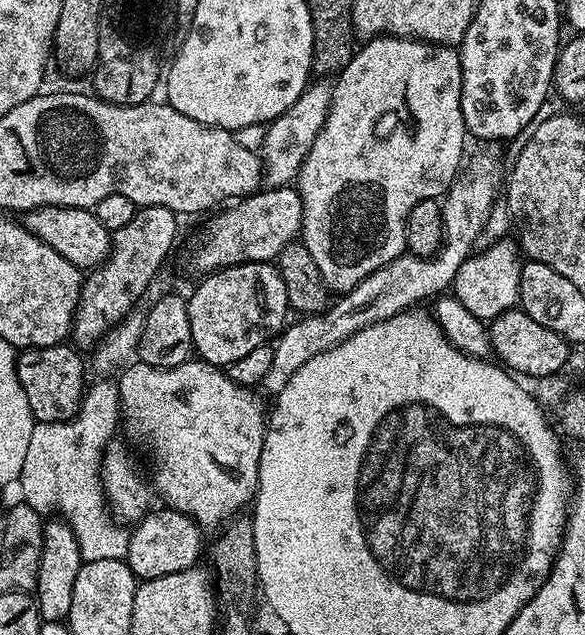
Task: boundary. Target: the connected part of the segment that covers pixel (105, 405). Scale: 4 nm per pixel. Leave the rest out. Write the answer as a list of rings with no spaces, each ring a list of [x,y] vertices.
[[[99,379],[84,392],[83,404],[70,421],[35,424],[33,435],[29,435],[25,463],[21,463],[17,489],[23,492],[22,500],[41,515],[58,515],[66,521],[73,535],[77,535],[77,547],[84,561],[122,561],[127,556],[128,530],[113,520],[99,480],[103,452],[112,444],[115,428],[121,425],[120,403],[118,380]]]

